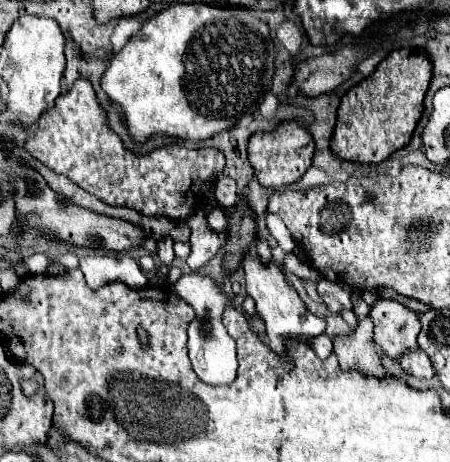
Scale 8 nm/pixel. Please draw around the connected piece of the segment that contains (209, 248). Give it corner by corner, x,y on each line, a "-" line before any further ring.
196,209
186,223
190,227
190,243
192,243
192,253
186,261
192,271
198,271
216,255
216,233
208,229
206,213
202,209

